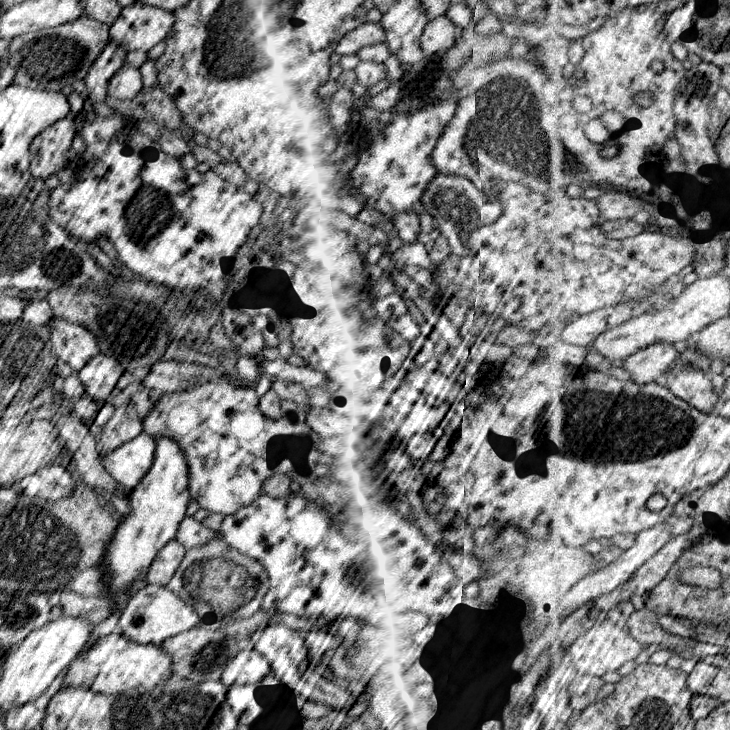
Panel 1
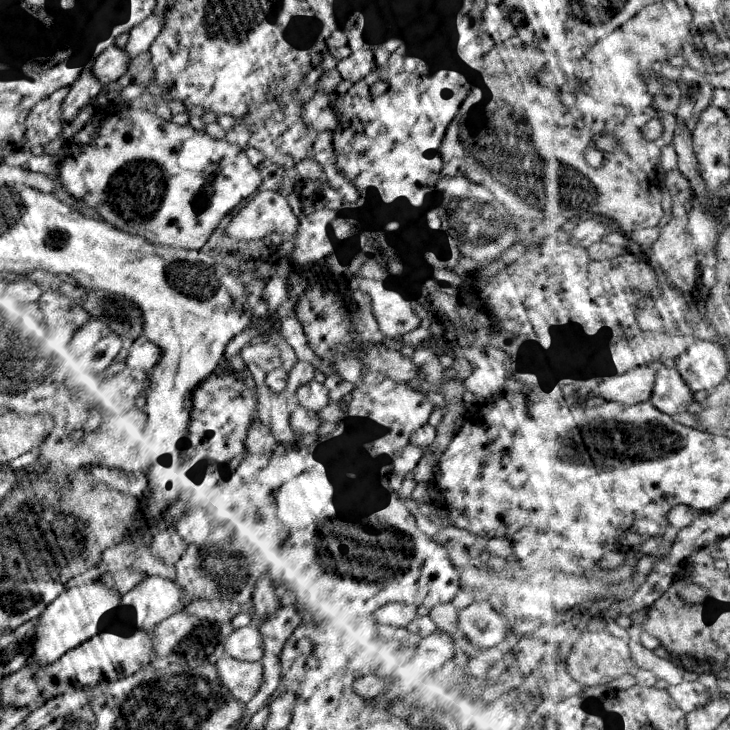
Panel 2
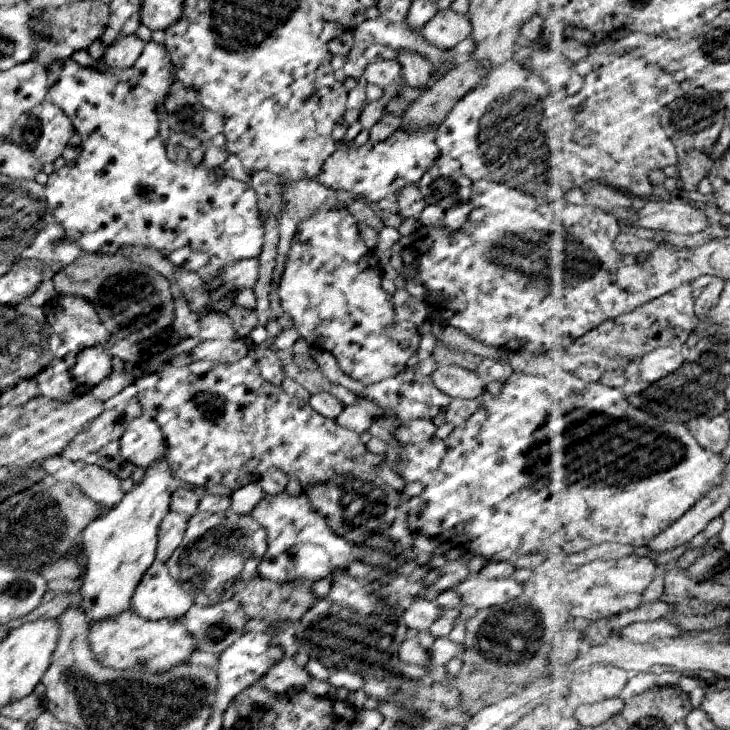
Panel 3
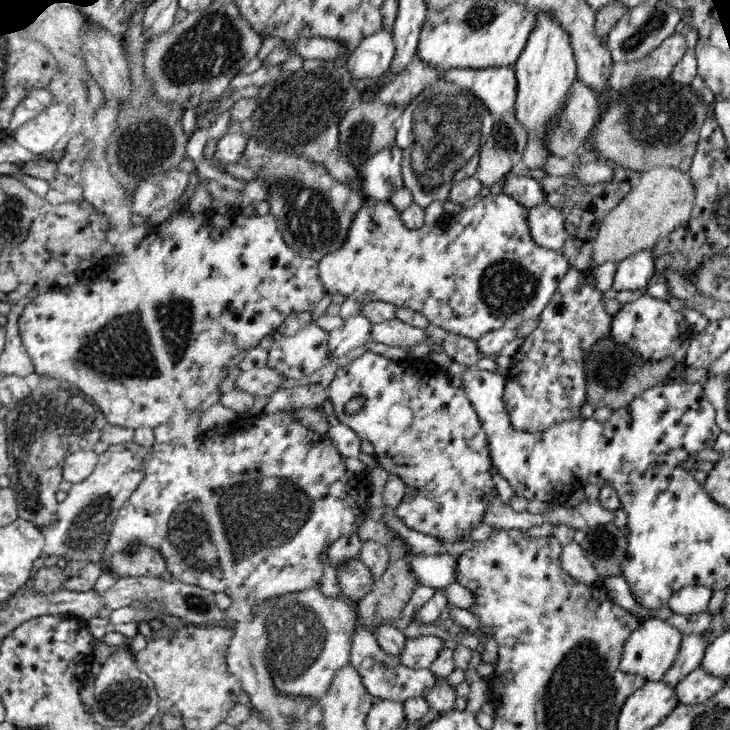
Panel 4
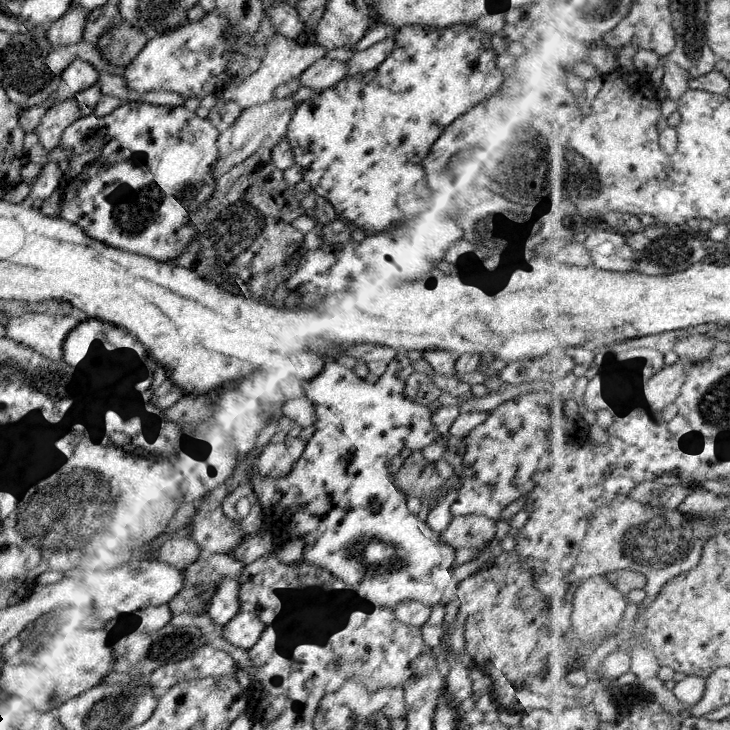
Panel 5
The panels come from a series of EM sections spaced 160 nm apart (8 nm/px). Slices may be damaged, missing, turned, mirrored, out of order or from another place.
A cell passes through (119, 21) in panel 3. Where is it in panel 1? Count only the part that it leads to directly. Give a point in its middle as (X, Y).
(112, 58)

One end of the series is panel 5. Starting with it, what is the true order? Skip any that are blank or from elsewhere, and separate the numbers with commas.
5, 2, 1, 3, 4

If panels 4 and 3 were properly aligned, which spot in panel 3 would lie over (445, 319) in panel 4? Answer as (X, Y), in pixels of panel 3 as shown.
(275, 385)

